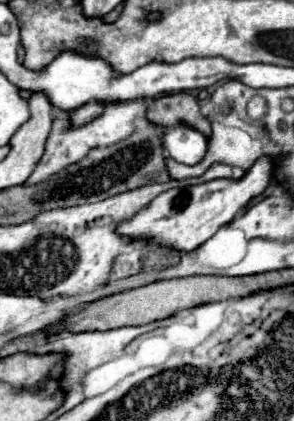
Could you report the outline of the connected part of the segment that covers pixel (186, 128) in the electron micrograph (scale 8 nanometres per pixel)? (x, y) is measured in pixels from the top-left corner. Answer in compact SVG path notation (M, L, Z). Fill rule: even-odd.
M176 124L174 128L162 128L162 148L170 158L182 164L198 164L206 154L206 136L190 124Z

